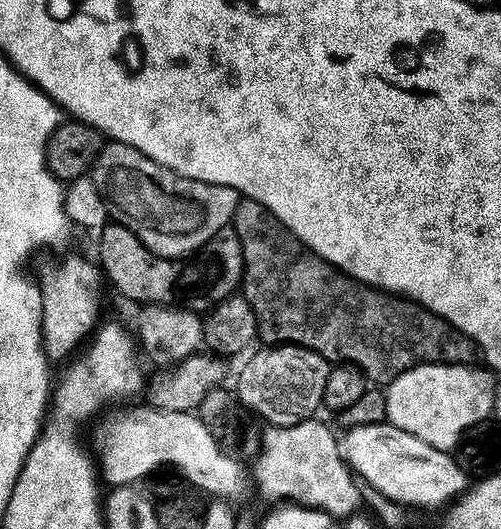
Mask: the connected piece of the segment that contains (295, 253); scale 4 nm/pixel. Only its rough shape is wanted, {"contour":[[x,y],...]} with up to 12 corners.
{"contour":[[241,199],[242,294],[265,345],[387,386],[478,349],[337,275]]}

